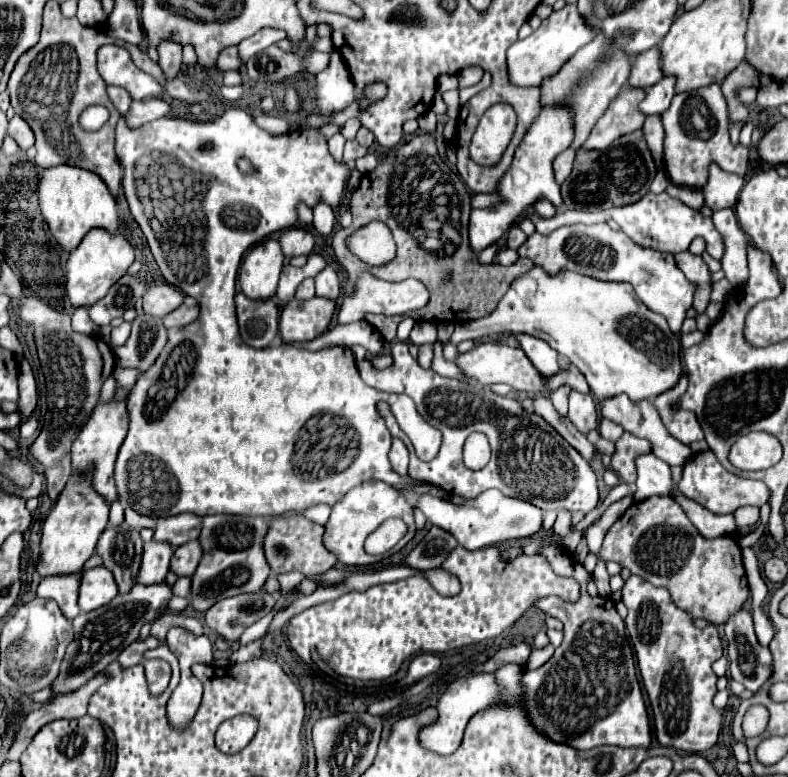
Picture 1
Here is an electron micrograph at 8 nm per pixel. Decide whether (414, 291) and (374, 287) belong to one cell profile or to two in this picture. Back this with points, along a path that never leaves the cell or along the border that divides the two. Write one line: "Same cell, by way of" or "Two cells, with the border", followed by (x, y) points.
Same cell, by way of (395, 295)

